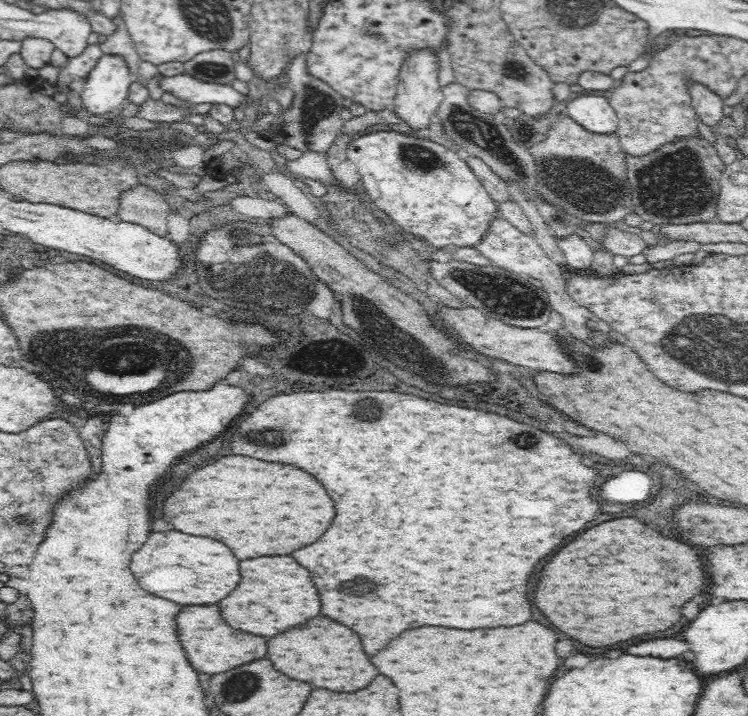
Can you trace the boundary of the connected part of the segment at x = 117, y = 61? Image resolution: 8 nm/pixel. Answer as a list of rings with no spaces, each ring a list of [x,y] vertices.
[[[103,55],[84,83],[81,92],[82,110],[92,116],[115,115],[122,108],[133,82],[122,59]]]

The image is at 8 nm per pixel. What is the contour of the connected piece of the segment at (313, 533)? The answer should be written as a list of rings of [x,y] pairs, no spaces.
[[[222,456],[220,460],[196,468],[182,478],[172,492],[166,492],[160,504],[160,514],[162,520],[174,530],[216,538],[224,542],[238,560],[244,560],[258,556],[284,556],[300,546],[306,546],[308,542],[314,542],[332,520],[332,500],[318,482],[294,466],[260,462],[244,456]]]

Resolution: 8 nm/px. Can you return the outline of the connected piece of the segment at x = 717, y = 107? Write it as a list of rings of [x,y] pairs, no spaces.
[[[692,85],[690,95],[697,117],[709,128],[716,128],[727,113],[723,99],[701,85]]]

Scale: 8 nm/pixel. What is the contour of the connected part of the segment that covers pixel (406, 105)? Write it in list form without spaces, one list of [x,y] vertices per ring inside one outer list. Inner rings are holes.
[[[417,51],[408,58],[400,72],[400,82],[397,83],[393,104],[394,114],[411,130],[424,130],[430,126],[431,118],[443,99],[442,86],[439,84],[440,65],[438,56],[434,57],[430,51]]]

